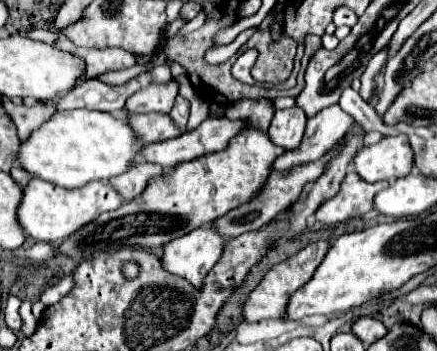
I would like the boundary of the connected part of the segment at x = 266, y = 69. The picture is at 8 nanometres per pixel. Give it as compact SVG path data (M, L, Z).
M257 30L245 46L239 48L239 52L245 52L249 48L257 48L259 56L253 66L253 78L257 82L271 82L281 84L291 76L293 70L293 58L297 50L297 42L287 38L285 34L277 44L271 40L269 30Z

